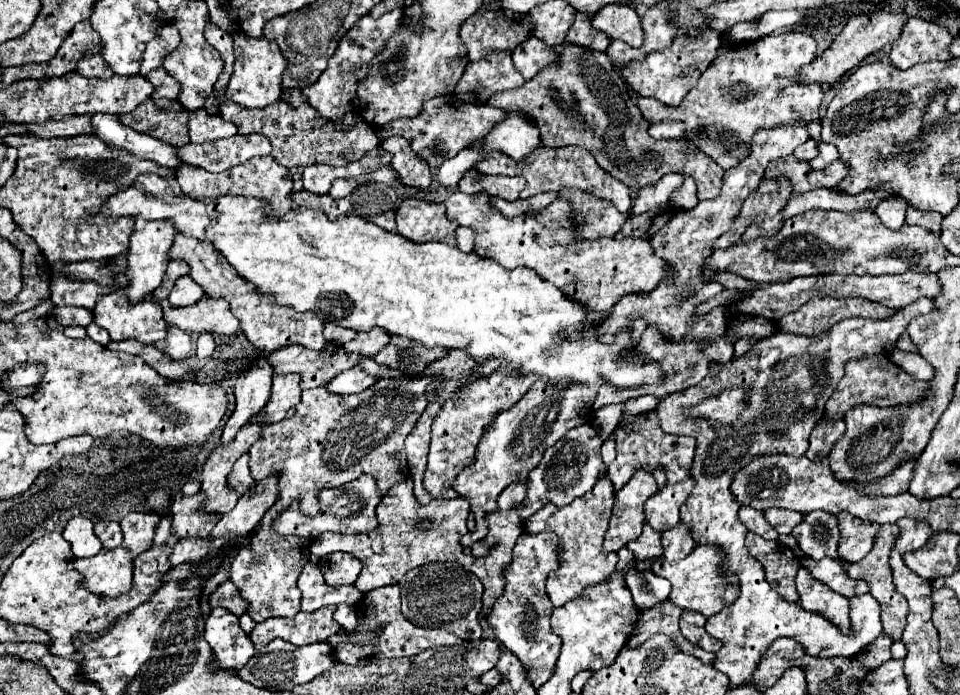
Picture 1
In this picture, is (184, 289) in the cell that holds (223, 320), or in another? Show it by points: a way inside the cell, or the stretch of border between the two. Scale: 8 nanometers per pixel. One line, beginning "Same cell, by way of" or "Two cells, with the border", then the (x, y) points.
Two cells, with the border (167, 299), (174, 307), (189, 307), (190, 305), (194, 306), (195, 304), (198, 304), (203, 299), (203, 296), (205, 296)

